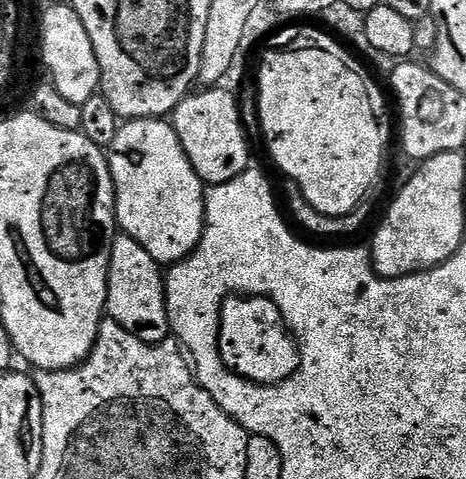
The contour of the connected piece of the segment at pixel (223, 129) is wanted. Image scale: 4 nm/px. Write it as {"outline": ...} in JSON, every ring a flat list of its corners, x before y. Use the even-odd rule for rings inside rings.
{"outline":[[197,89,186,95,173,111,171,124,195,173,205,185,218,187,250,170,249,139,241,124,241,111,237,108,236,97,229,91,217,91,221,89,201,90,205,91]]}

